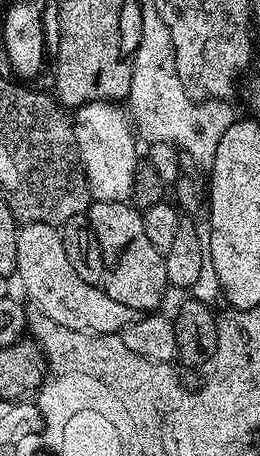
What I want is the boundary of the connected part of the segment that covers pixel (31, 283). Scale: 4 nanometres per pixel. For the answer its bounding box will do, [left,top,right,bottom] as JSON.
[16,223,139,335]

